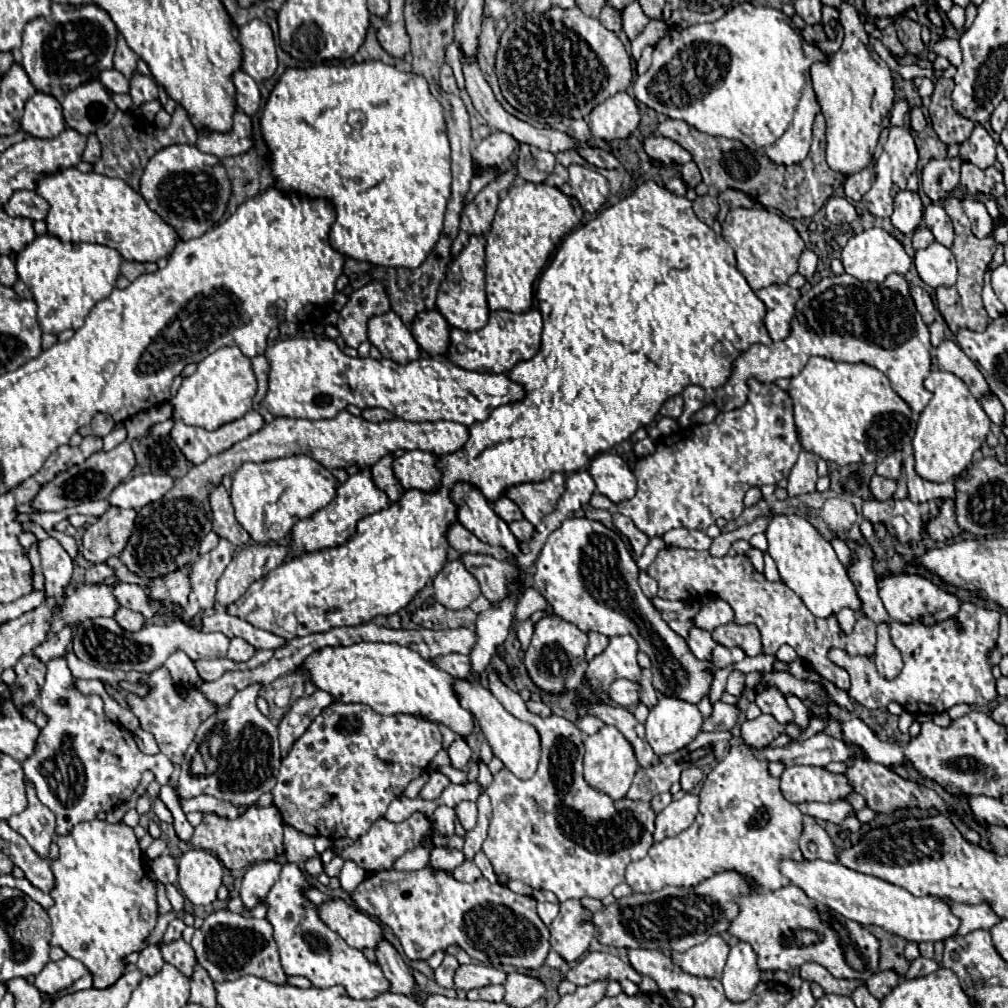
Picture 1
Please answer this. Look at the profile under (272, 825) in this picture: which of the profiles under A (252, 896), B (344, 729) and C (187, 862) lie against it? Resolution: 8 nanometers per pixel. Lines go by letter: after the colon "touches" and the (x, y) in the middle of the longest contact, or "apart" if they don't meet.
A: touches (261, 861)
B: touches (279, 813)
C: touches (212, 853)

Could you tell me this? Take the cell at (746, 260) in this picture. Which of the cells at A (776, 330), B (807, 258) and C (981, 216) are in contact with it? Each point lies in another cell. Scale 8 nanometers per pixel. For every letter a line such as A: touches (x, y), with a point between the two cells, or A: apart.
A: touches (771, 285)
B: touches (798, 259)
C: apart

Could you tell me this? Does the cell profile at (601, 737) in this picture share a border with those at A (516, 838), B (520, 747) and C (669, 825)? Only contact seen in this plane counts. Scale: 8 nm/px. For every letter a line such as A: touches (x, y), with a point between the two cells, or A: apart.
A: touches (589, 783)
B: apart
C: apart

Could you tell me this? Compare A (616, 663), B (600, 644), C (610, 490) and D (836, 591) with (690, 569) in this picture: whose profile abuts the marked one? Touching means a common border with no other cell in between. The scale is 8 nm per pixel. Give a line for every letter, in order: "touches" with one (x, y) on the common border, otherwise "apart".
A: apart
B: apart
C: apart
D: touches (804, 602)

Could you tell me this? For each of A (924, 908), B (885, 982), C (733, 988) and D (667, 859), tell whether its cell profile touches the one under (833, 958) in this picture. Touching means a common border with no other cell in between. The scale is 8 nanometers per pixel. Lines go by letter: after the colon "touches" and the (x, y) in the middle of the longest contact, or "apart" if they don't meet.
A: touches (827, 905)
B: touches (872, 975)
C: touches (754, 953)
D: touches (773, 889)

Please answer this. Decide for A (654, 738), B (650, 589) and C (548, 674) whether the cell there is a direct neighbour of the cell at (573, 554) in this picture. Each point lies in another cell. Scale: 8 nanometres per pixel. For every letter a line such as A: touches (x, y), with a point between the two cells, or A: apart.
A: touches (676, 697)
B: touches (640, 586)
C: touches (570, 622)

